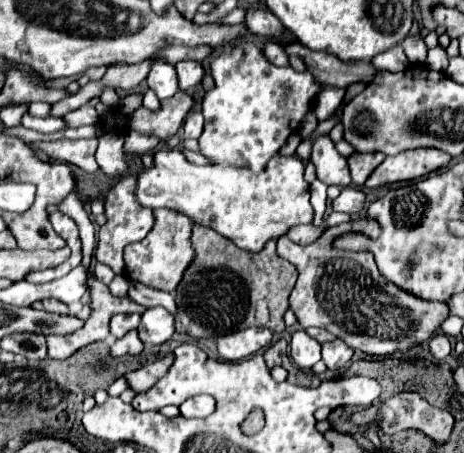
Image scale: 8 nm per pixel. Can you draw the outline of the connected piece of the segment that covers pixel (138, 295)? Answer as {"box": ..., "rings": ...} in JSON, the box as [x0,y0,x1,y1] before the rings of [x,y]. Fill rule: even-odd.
{"box":[129,282,177,314],"rings":[[[129,282],[129,296],[137,302],[143,304],[145,308],[153,308],[153,306],[163,306],[167,312],[175,314],[177,306],[175,306],[175,296],[171,292],[165,290],[155,290],[149,286],[143,286],[139,282]]]}

